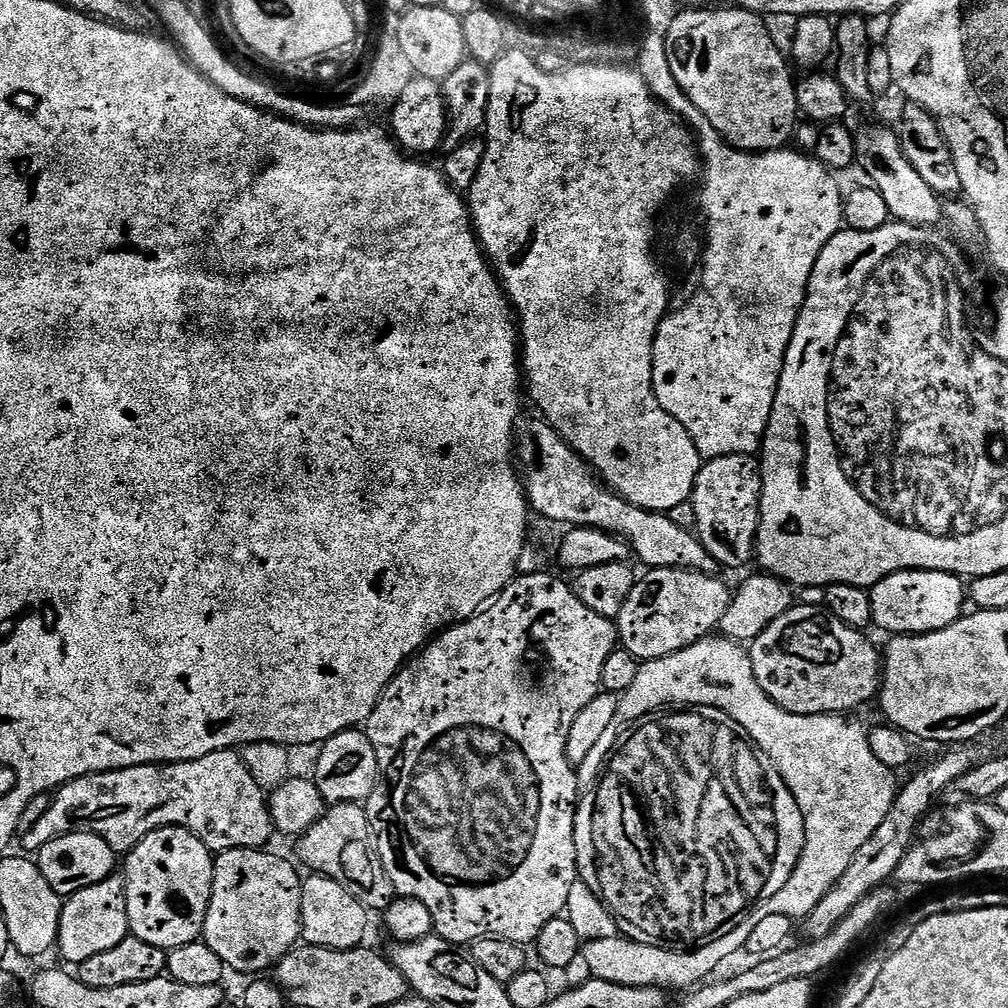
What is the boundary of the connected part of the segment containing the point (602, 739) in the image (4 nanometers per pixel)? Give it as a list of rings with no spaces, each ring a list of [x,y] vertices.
[[[713,634],[707,636],[704,640],[694,642],[694,646],[686,646],[686,650],[678,650],[674,654],[670,654],[666,658],[658,658],[657,660],[645,660],[640,664],[636,677],[630,686],[620,696],[620,705],[618,706],[618,712],[614,714],[614,722],[610,722],[610,726],[606,726],[605,732],[598,738],[598,746],[594,746],[594,750],[590,750],[590,754],[586,754],[586,758],[576,768],[576,783],[580,786],[592,786],[599,780],[601,772],[604,771],[605,763],[610,755],[610,749],[615,745],[618,739],[618,733],[625,726],[631,725],[633,720],[640,720],[644,716],[649,716],[651,712],[657,710],[667,709],[669,706],[691,706],[697,704],[698,706],[714,706],[718,710],[722,710],[726,714],[730,714],[730,718],[734,718],[734,722],[738,722],[746,730],[746,734],[750,734],[750,738],[760,748],[760,750],[770,759],[772,759],[772,765],[782,774],[782,778],[786,782],[786,786],[790,790],[790,794],[794,798],[794,802],[798,802],[798,810],[802,810],[802,818],[804,819],[804,845],[802,846],[802,852],[798,858],[798,866],[794,870],[794,874],[786,886],[782,886],[782,890],[778,890],[778,894],[774,894],[774,898],[766,898],[761,900],[759,904],[748,911],[743,918],[738,922],[738,926],[734,926],[734,930],[730,930],[730,934],[722,934],[722,938],[717,940],[711,940],[709,944],[704,944],[700,948],[693,948],[687,950],[660,948],[654,946],[646,946],[645,943],[634,942],[633,940],[626,939],[619,935],[617,930],[617,924],[614,922],[611,914],[602,906],[600,900],[593,893],[592,890],[584,881],[577,880],[574,886],[570,888],[569,897],[567,898],[567,906],[565,908],[565,917],[574,926],[574,930],[577,931],[581,941],[586,942],[581,947],[581,956],[584,957],[587,963],[589,963],[592,975],[597,980],[614,982],[618,985],[650,985],[652,987],[663,988],[687,988],[695,987],[704,981],[707,981],[709,977],[713,975],[712,971],[719,966],[723,960],[731,958],[735,952],[738,954],[744,952],[746,946],[746,938],[750,938],[750,930],[754,930],[754,926],[758,926],[758,922],[762,922],[762,918],[766,918],[770,914],[786,914],[793,922],[803,921],[804,917],[809,916],[814,910],[814,906],[818,906],[818,902],[822,902],[822,898],[827,892],[831,890],[833,886],[838,882],[838,878],[842,878],[842,874],[846,874],[846,866],[850,866],[850,862],[854,862],[854,854],[858,854],[858,849],[862,847],[864,843],[870,838],[870,834],[874,834],[874,830],[878,830],[878,826],[882,826],[882,818],[886,818],[886,814],[890,814],[892,804],[896,800],[896,794],[898,791],[898,779],[896,780],[897,773],[891,768],[882,766],[882,762],[878,762],[878,758],[874,755],[874,750],[870,750],[870,742],[868,741],[869,729],[863,728],[856,720],[848,720],[847,715],[844,714],[825,714],[822,716],[799,716],[793,712],[787,712],[785,708],[779,708],[776,703],[766,694],[766,690],[762,690],[762,686],[758,686],[758,678],[754,678],[754,666],[752,665],[752,657],[749,649],[745,647],[743,643],[728,640],[724,636],[719,634]]]

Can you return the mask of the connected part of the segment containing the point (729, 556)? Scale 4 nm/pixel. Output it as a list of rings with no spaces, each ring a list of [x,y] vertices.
[[[726,454],[704,460],[694,482],[690,501],[696,519],[694,531],[702,546],[716,559],[717,565],[740,568],[753,563],[756,554],[756,535],[760,529],[760,499],[762,498],[762,464],[755,455]]]

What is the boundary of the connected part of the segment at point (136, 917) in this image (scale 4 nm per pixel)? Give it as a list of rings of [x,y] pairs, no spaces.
[[[159,828],[146,834],[125,860],[122,879],[131,935],[165,950],[197,943],[210,906],[214,853],[190,830]]]

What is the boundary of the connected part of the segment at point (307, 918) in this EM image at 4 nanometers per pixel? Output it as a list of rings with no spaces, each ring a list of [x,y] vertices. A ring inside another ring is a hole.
[[[312,874],[300,885],[300,935],[305,945],[313,948],[329,948],[330,950],[350,950],[361,947],[365,943],[364,931],[368,928],[370,913],[364,908],[354,894],[345,890],[337,880],[328,876]]]

